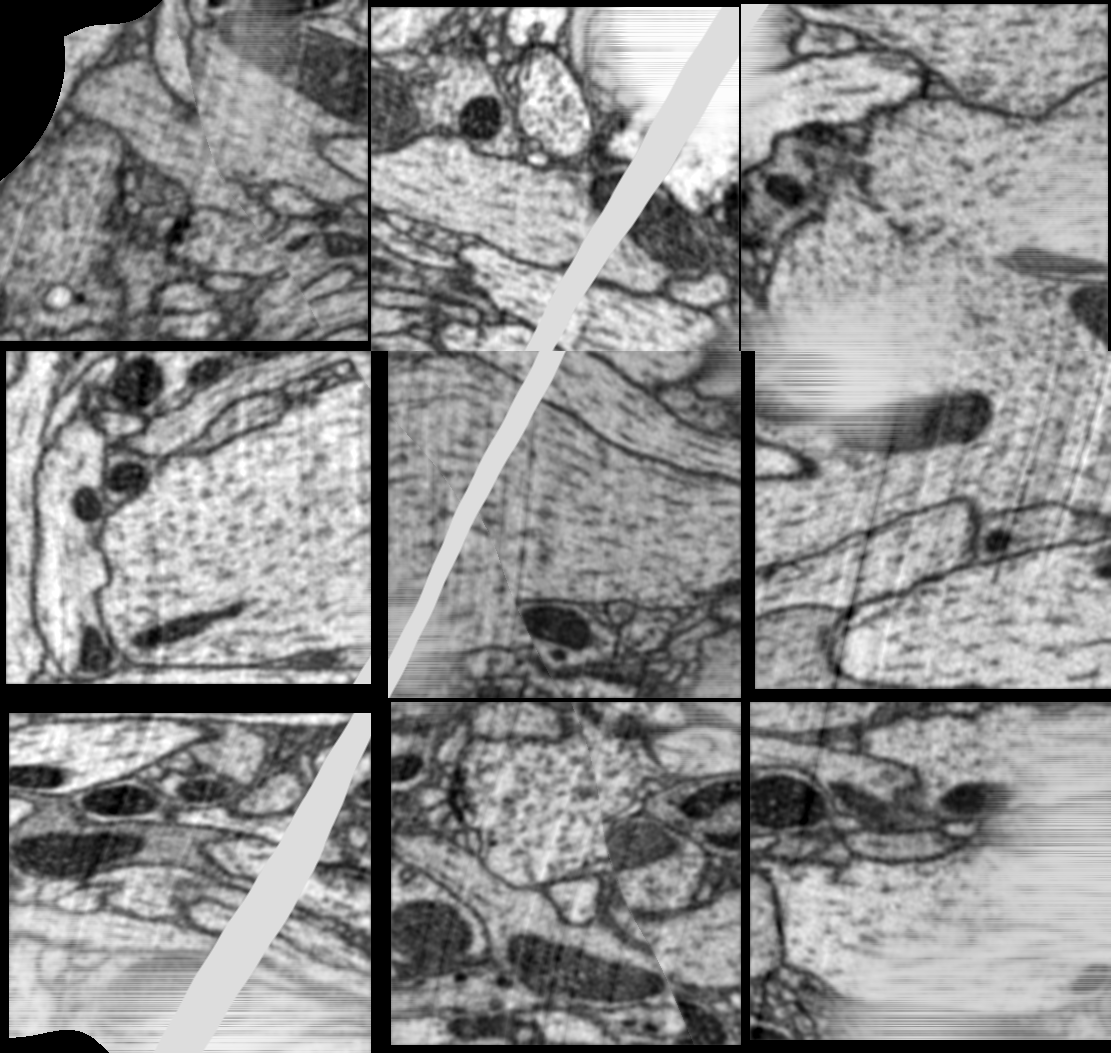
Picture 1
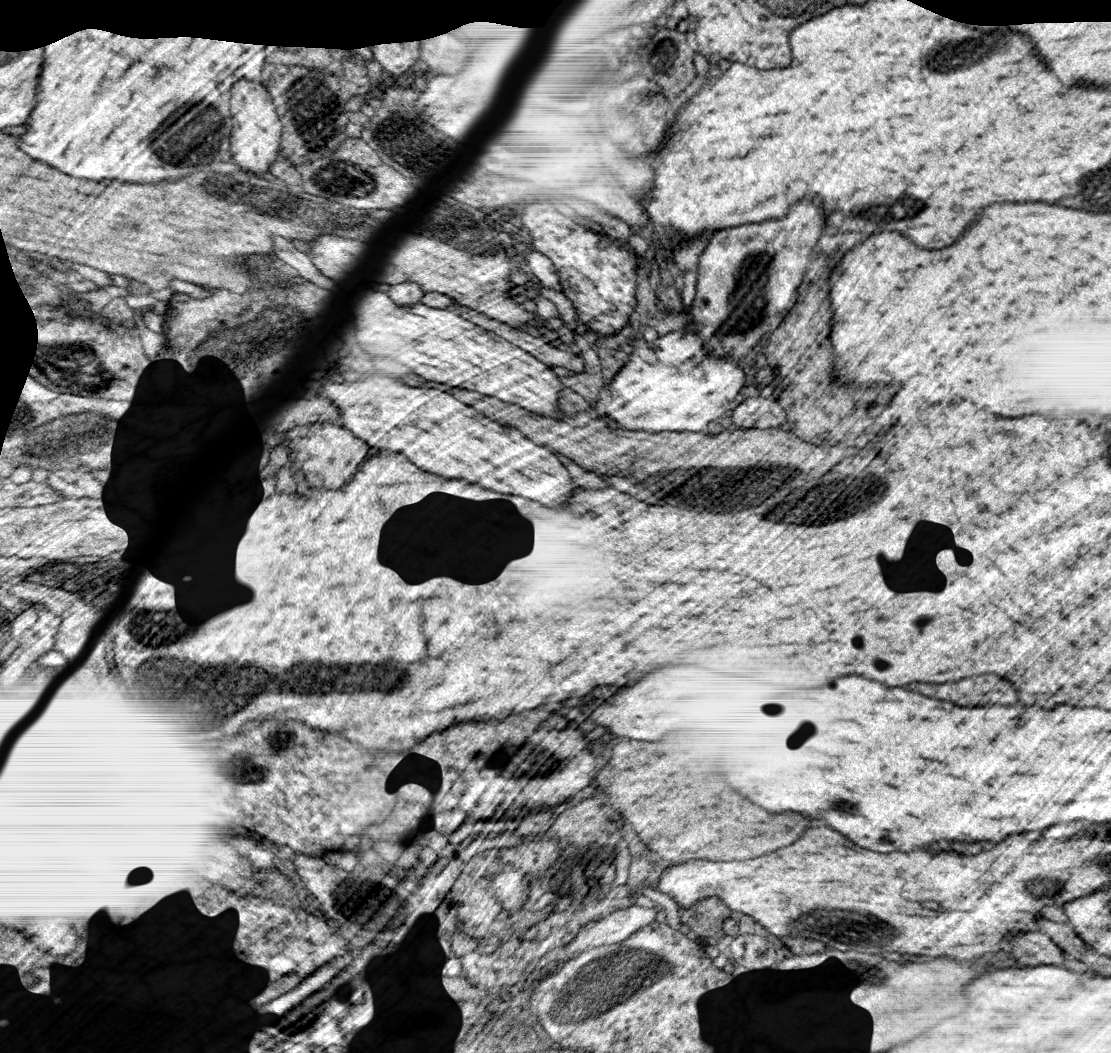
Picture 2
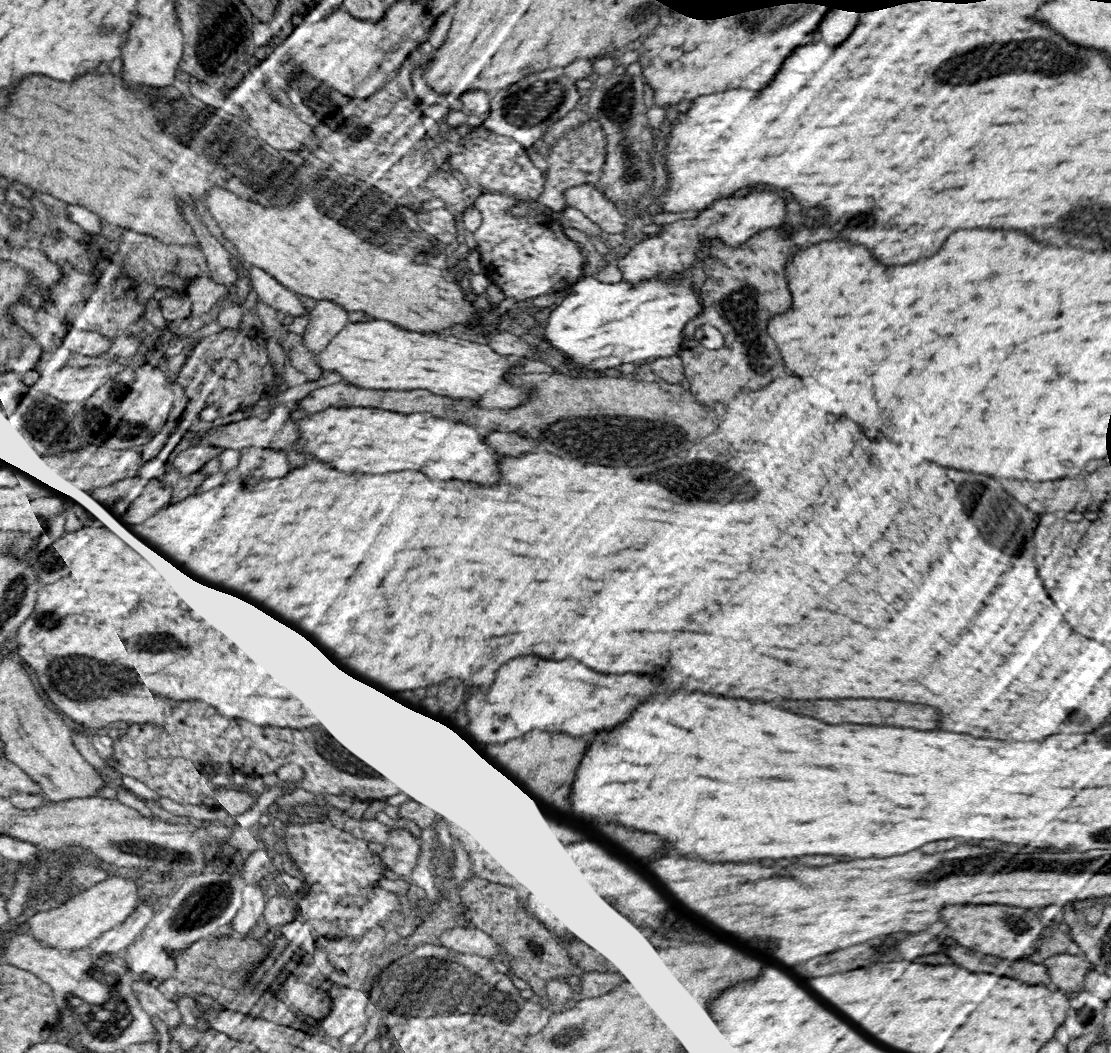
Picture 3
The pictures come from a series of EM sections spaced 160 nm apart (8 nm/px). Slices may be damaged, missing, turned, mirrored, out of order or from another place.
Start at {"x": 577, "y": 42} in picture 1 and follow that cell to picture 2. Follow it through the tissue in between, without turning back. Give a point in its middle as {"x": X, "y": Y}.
{"x": 747, "y": 17}

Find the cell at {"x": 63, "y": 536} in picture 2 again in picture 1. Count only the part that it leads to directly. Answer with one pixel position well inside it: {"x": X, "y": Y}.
{"x": 340, "y": 310}

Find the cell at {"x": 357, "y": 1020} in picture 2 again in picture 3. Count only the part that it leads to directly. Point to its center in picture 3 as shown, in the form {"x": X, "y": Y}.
{"x": 253, "y": 901}

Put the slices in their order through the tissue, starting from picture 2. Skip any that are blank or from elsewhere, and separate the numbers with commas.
2, 3, 1

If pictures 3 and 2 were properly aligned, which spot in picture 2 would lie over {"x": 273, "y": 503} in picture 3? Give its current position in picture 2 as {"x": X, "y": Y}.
{"x": 367, "y": 490}

